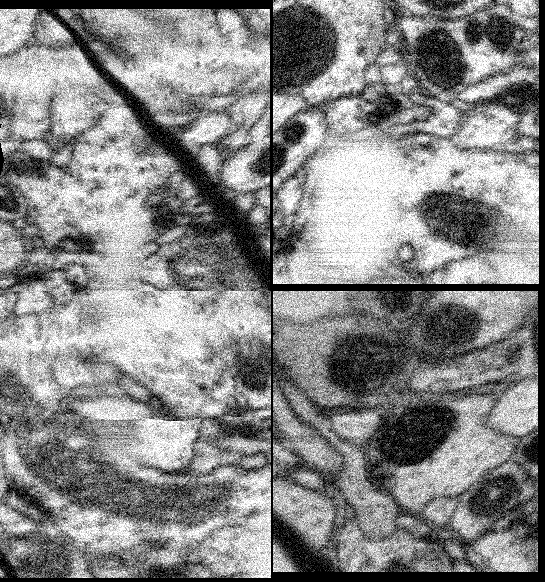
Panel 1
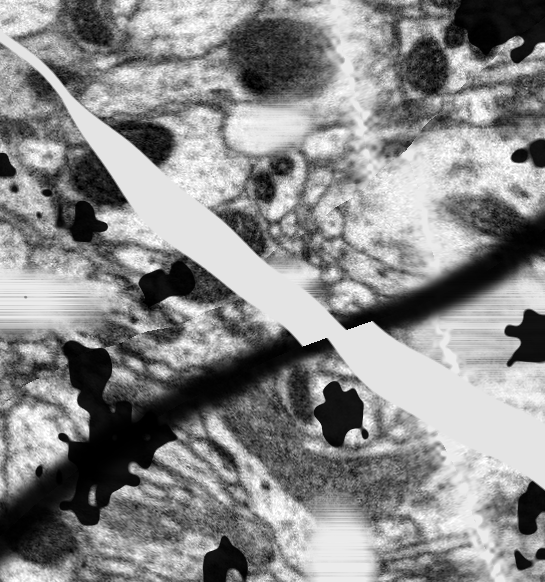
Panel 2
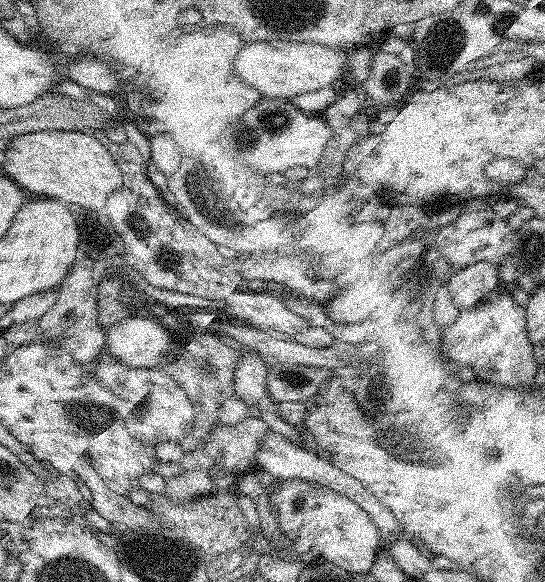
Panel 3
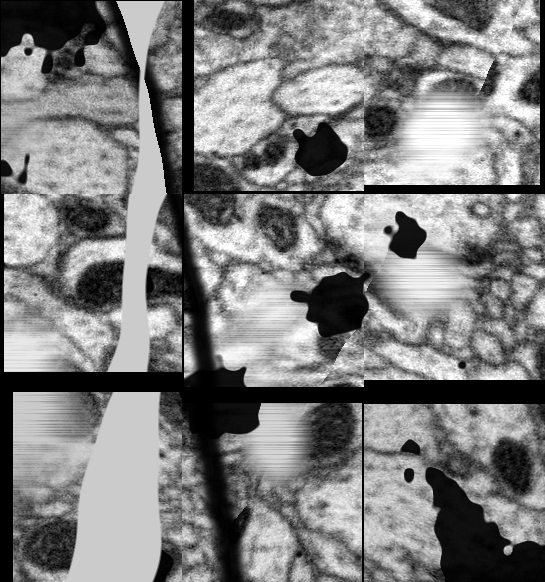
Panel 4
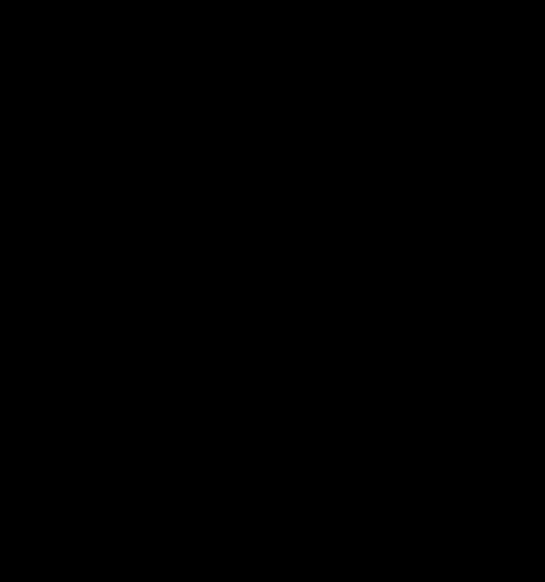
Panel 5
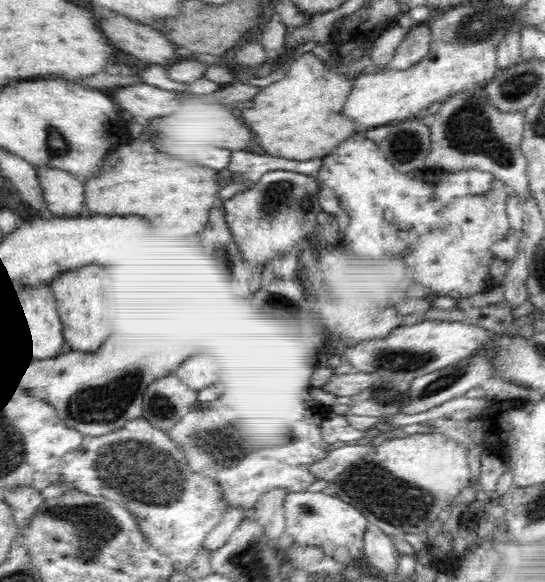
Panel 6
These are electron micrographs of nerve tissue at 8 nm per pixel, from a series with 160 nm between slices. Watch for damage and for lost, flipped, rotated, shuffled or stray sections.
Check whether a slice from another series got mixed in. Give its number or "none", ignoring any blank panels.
none

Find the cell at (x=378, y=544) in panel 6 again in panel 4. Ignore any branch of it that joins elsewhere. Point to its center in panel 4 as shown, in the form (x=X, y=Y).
(x=302, y=576)

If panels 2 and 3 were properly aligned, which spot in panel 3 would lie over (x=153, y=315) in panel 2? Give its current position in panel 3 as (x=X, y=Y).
(x=189, y=234)

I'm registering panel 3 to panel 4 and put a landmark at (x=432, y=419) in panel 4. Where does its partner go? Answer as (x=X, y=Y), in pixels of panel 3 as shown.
(x=438, y=358)

